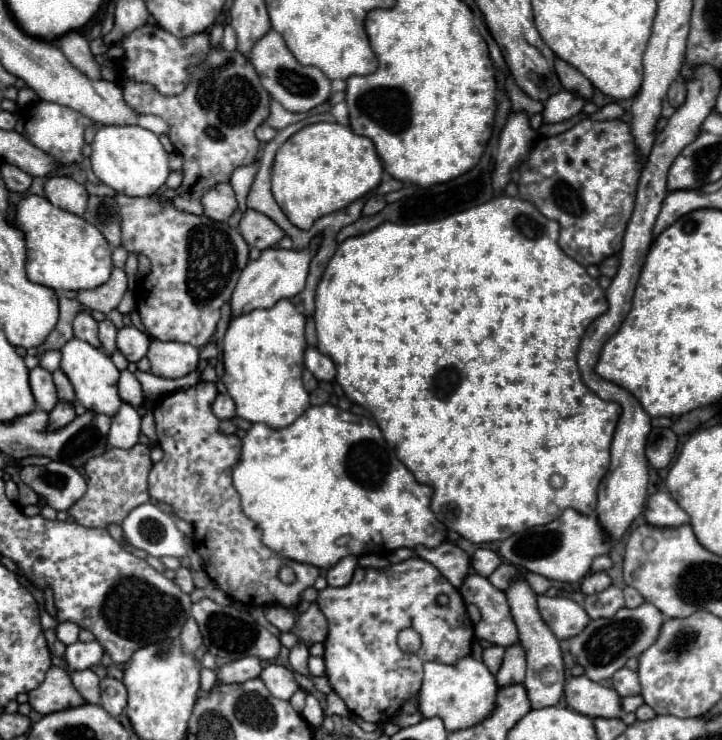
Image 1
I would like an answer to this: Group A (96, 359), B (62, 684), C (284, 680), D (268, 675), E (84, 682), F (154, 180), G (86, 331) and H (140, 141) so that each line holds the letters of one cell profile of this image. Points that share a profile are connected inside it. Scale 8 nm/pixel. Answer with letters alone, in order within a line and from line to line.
A
B
C D
E
F H
G

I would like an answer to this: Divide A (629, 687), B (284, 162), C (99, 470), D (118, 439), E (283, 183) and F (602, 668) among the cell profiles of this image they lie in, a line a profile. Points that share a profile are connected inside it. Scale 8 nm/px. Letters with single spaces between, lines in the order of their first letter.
A
B E
C
D
F

